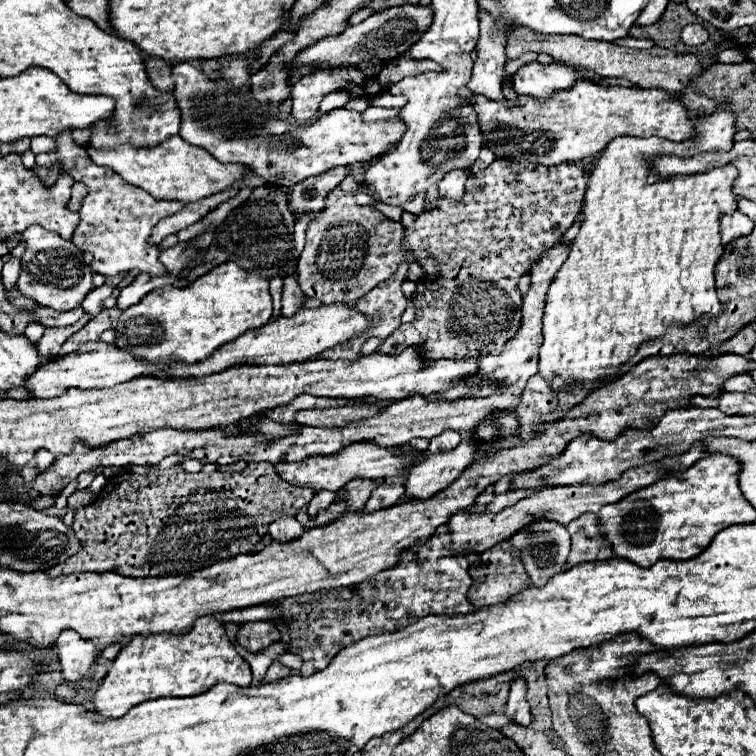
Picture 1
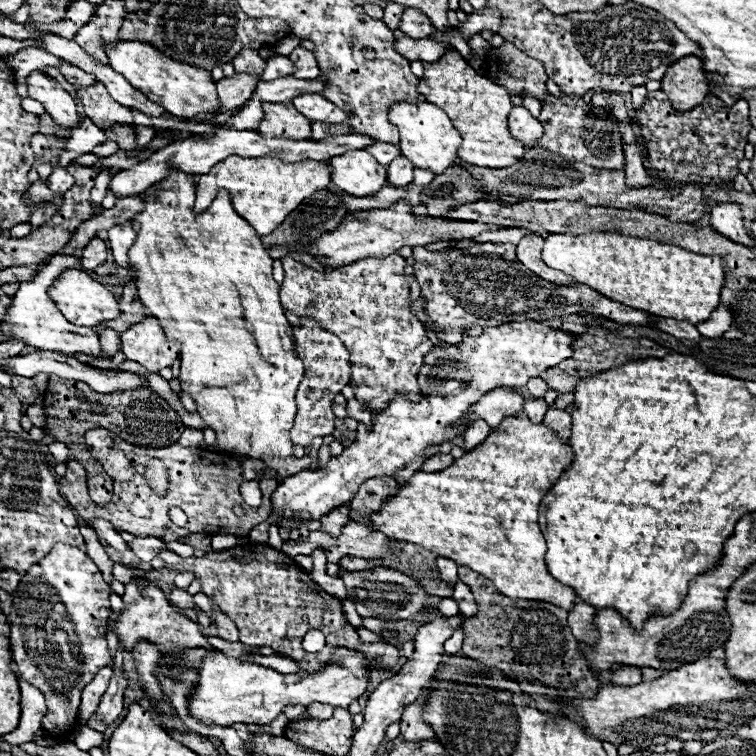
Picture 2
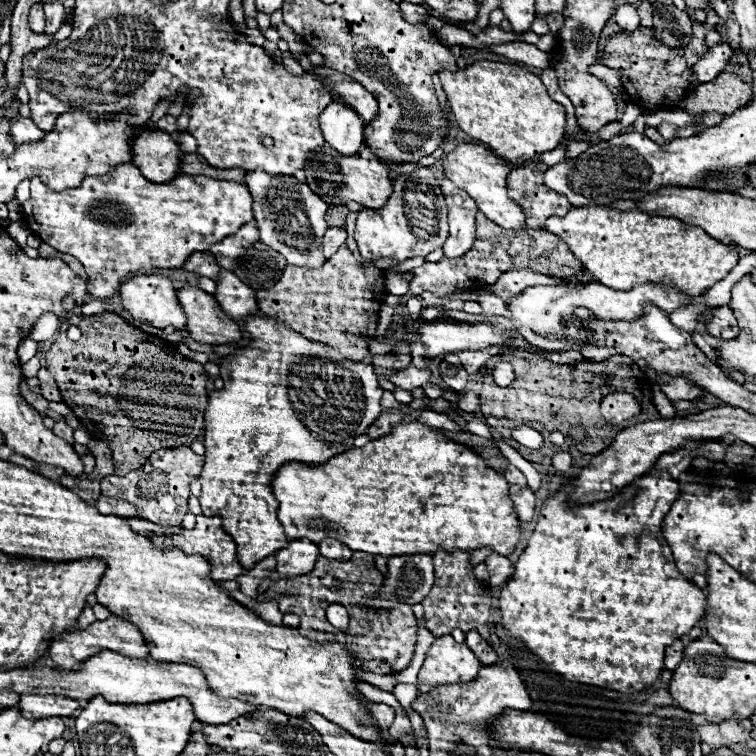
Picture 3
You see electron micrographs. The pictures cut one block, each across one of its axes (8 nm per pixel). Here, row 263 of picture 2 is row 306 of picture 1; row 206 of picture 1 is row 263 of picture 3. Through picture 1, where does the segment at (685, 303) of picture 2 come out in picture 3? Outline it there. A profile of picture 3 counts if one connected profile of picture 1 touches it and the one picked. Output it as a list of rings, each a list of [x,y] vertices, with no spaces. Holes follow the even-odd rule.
[[[584,206],[584,208],[572,208],[568,216],[558,218],[550,216],[546,220],[548,232],[560,236],[572,254],[582,262],[582,266],[592,272],[600,284],[616,290],[630,290],[646,282],[664,284],[672,288],[680,288],[680,292],[688,292],[688,296],[698,296],[716,282],[724,280],[728,272],[738,264],[738,250],[732,246],[726,246],[714,238],[710,238],[702,228],[692,228],[676,218],[660,218],[650,216],[640,210],[612,210],[604,206]]]

